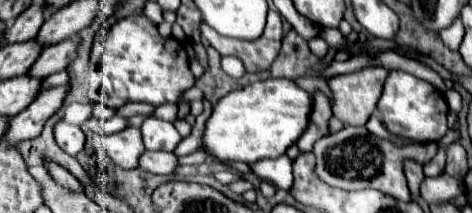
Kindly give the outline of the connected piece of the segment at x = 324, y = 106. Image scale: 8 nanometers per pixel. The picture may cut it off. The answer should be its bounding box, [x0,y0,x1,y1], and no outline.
[296,92,332,152]

